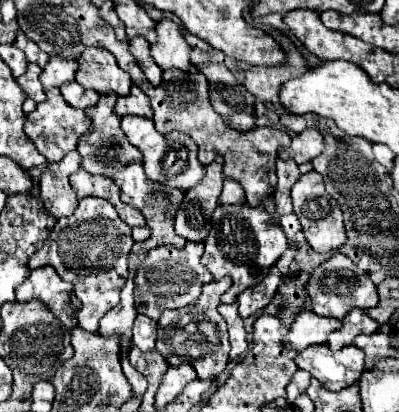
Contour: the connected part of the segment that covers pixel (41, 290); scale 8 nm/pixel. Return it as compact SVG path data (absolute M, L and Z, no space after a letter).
M50 266L36 268L30 272L26 282L22 282L18 286L16 300L26 302L32 298L42 300L66 328L74 328L78 324L76 314L78 314L82 304L74 296L72 284L64 282L54 272L54 268L50 268Z

